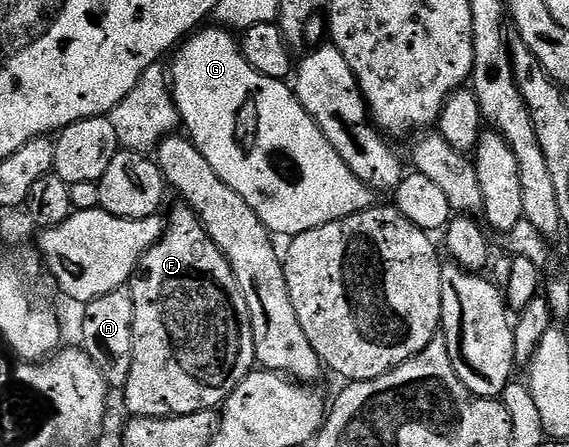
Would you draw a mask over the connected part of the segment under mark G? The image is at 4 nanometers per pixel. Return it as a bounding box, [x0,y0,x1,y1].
[171,26,374,238]

